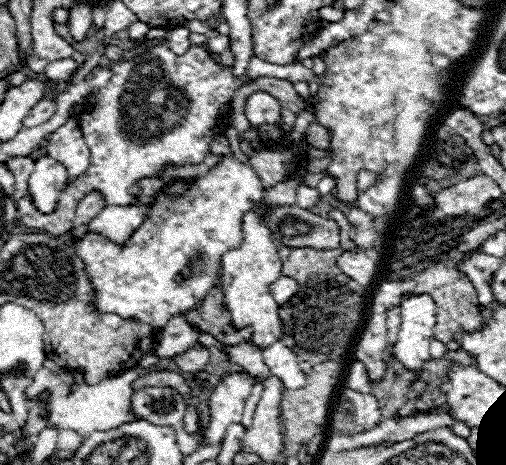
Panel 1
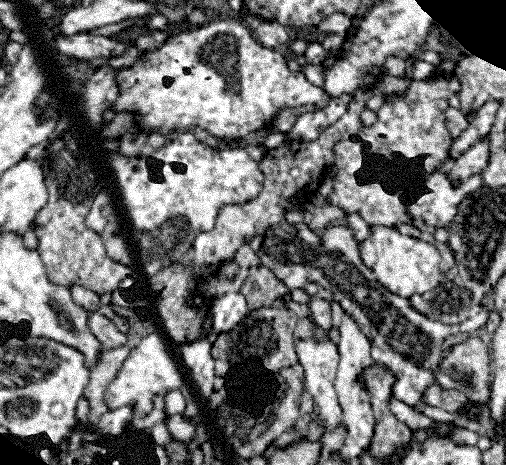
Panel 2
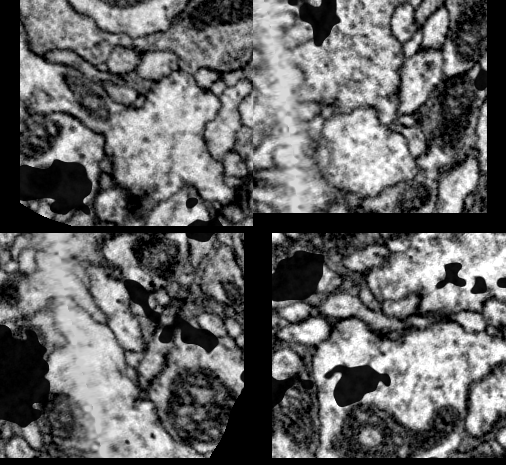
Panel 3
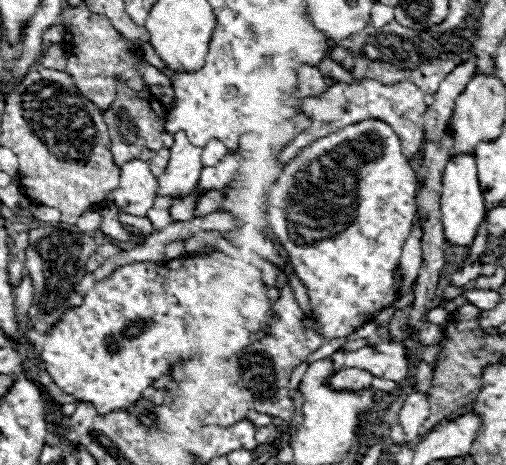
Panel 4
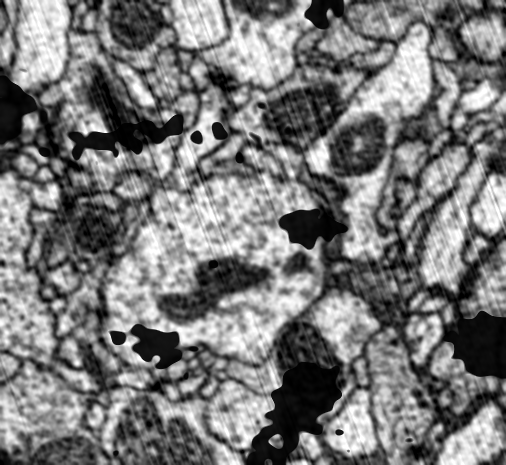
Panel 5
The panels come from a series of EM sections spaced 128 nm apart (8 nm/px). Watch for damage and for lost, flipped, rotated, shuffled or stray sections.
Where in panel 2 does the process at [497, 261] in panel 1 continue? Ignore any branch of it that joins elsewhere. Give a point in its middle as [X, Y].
[409, 343]

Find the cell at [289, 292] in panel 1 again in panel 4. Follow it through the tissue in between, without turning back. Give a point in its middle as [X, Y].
[139, 185]

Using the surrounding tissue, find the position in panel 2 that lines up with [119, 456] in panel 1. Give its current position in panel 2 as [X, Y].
[38, 364]

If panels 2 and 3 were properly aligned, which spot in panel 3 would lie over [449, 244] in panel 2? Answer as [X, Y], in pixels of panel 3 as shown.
[419, 137]

